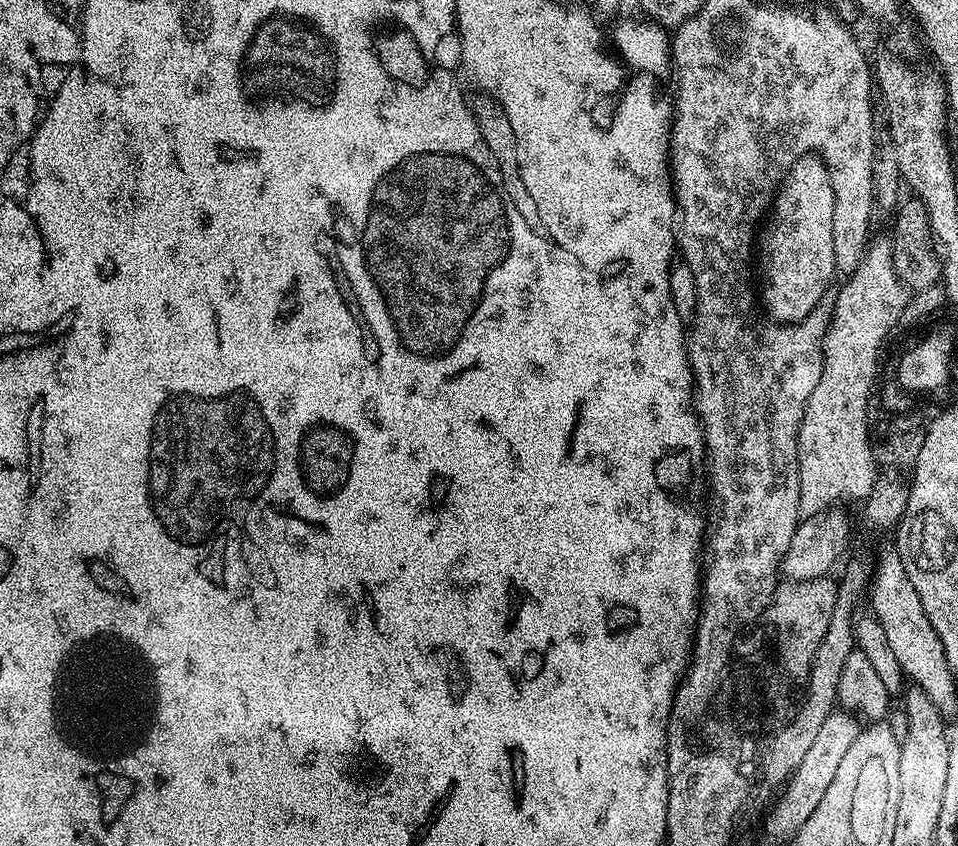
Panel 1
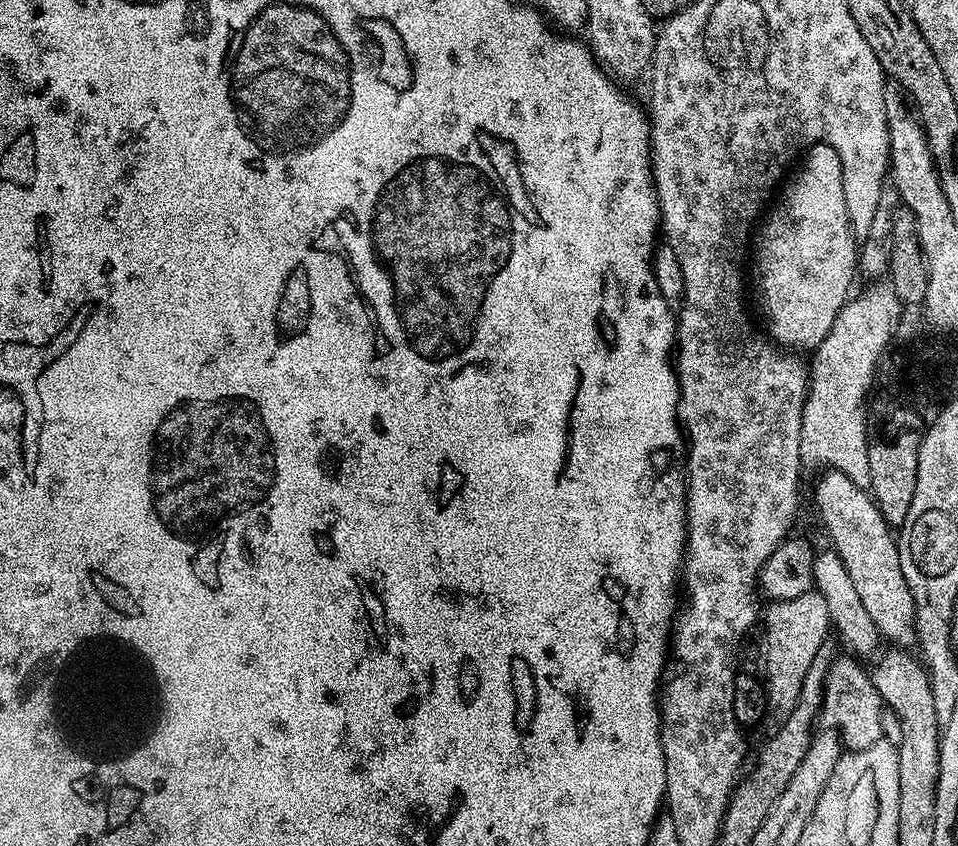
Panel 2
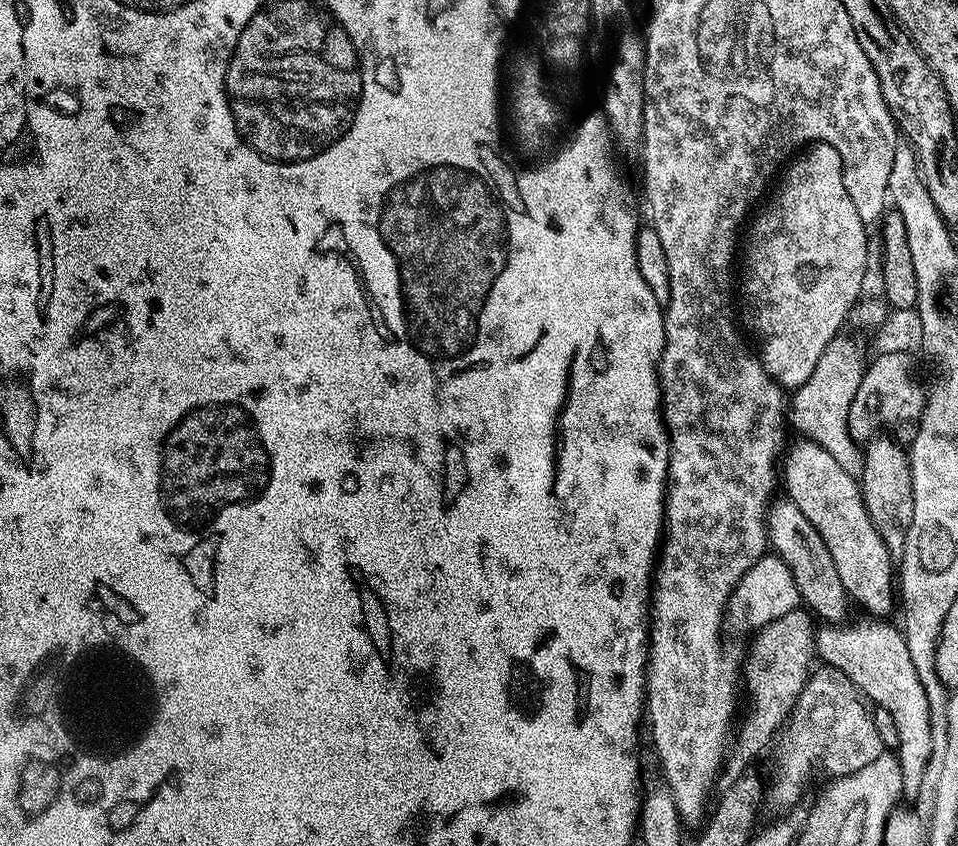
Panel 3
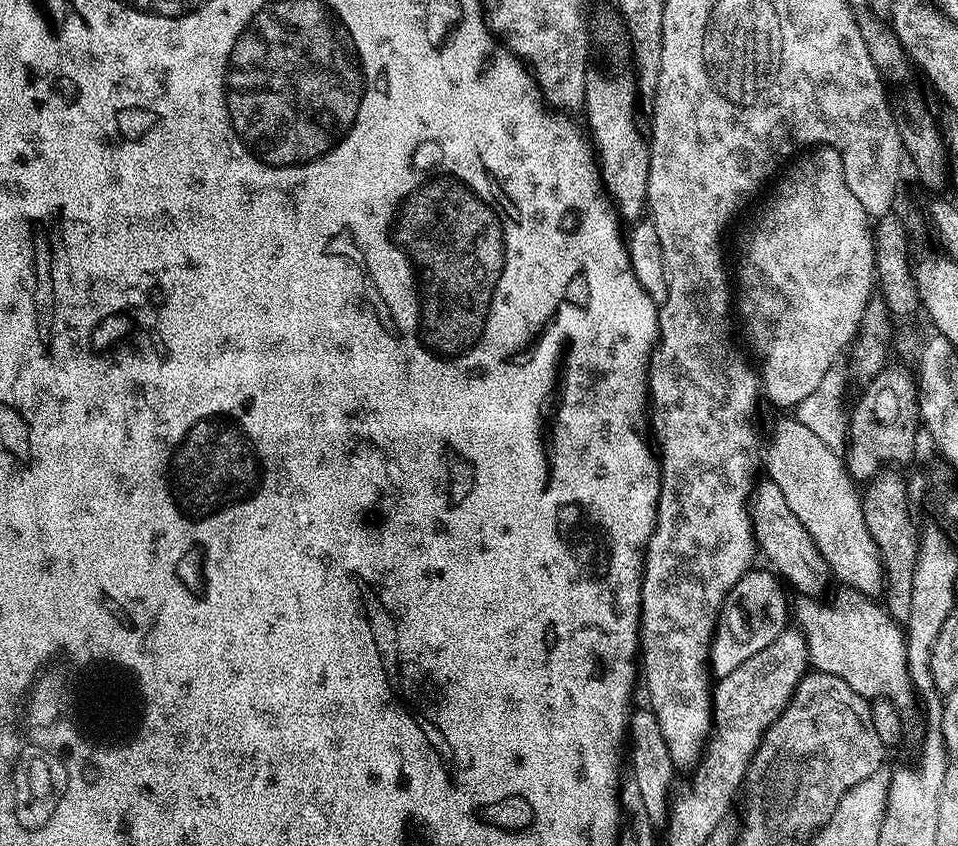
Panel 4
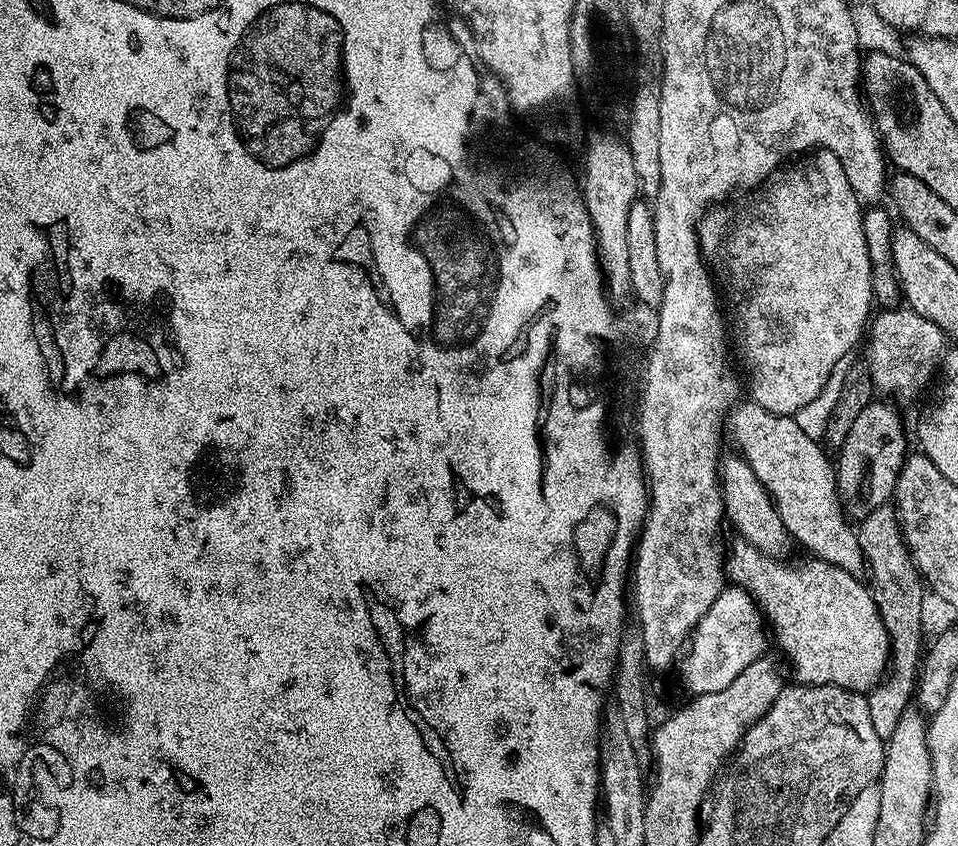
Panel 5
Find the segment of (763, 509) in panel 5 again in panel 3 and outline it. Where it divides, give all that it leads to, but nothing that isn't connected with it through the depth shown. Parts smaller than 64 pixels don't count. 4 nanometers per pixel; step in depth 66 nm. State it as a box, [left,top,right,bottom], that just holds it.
[765,500,850,623]

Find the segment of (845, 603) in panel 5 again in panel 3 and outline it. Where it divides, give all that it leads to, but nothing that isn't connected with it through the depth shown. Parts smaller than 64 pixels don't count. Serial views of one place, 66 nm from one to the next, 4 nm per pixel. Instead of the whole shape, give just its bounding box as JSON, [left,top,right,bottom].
[815,618,934,797]

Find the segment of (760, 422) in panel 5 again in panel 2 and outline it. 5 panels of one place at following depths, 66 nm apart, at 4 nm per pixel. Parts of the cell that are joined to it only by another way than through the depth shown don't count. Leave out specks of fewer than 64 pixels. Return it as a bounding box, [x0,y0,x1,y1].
[816,470,916,650]

